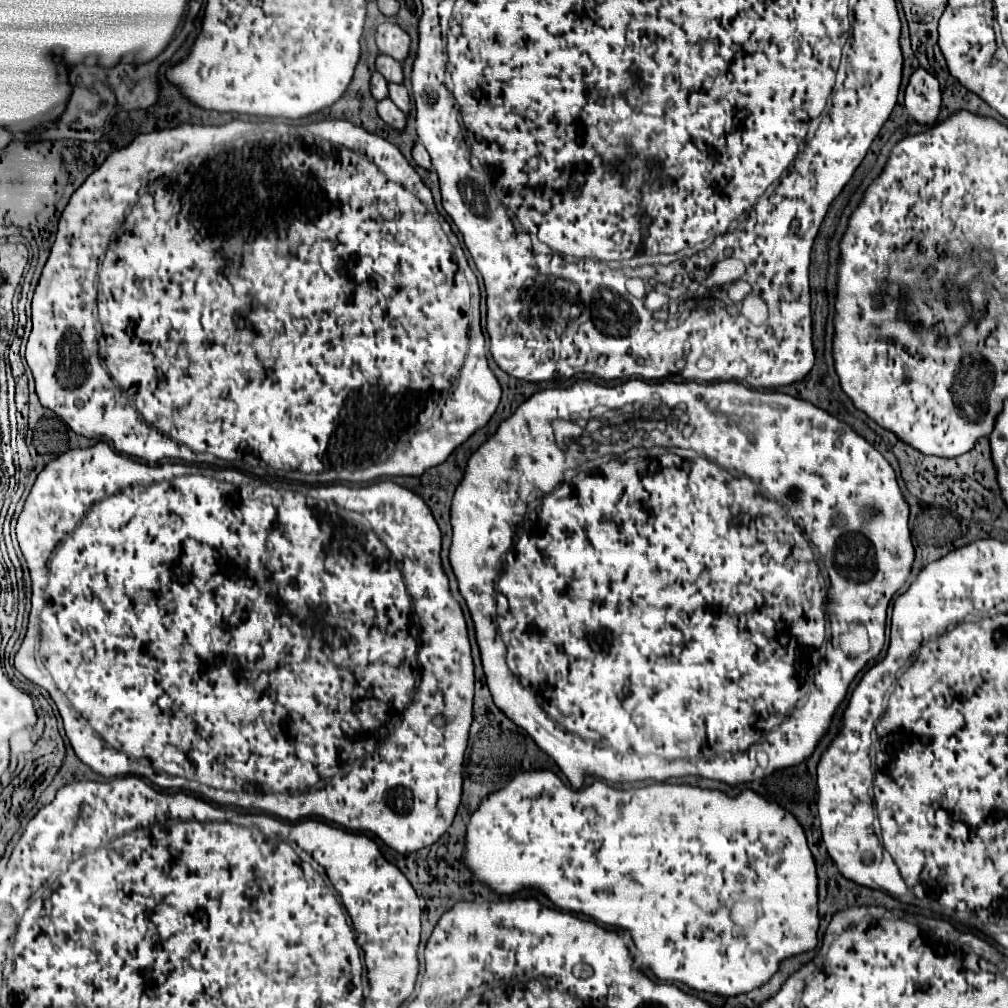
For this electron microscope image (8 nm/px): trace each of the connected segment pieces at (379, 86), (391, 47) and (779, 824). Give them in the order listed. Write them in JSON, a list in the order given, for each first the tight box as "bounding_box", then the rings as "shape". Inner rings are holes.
[{"bounding_box":[370,72,388,100],"shape":[[[374,72],[374,76],[370,78],[370,92],[374,96],[374,100],[382,100],[388,96],[388,88],[386,88],[386,80],[380,72]]]},{"bounding_box":[376,22,410,62],"shape":[[[384,22],[376,30],[376,46],[382,54],[388,54],[394,60],[402,62],[408,56],[410,38],[400,26],[396,26],[392,22]]]},{"bounding_box":[464,768,818,996],"shape":[[[540,768],[534,772],[520,772],[506,786],[488,794],[476,812],[472,812],[466,834],[464,834],[464,866],[482,880],[494,894],[498,896],[514,896],[520,890],[536,890],[546,896],[556,908],[572,914],[584,914],[604,926],[616,926],[624,930],[634,948],[638,950],[638,960],[644,968],[648,968],[660,982],[680,982],[696,992],[710,992],[718,996],[736,996],[744,992],[752,992],[768,984],[768,980],[778,972],[782,960],[790,956],[798,956],[810,952],[818,944],[818,876],[816,862],[808,848],[808,840],[800,822],[790,816],[782,806],[766,800],[754,790],[742,790],[736,796],[728,796],[722,790],[708,790],[690,784],[670,784],[670,782],[652,782],[640,788],[618,790],[600,780],[592,782],[582,790],[574,790],[566,786],[552,770]],[[734,902],[748,902],[754,906],[754,922],[736,926],[730,918],[730,910]]]}]

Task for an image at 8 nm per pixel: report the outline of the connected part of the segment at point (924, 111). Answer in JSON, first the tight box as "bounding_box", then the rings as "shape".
{"bounding_box":[906,68,940,124],"shape":[[[916,68],[906,86],[906,110],[920,124],[932,124],[940,112],[938,80],[924,68]]]}

